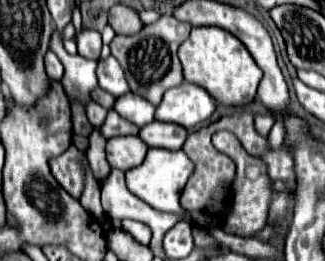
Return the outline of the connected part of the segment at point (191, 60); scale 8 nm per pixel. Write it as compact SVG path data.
M193 28L191 36L179 46L179 60L185 80L205 88L211 98L223 106L245 106L253 102L263 76L245 46L223 28Z

